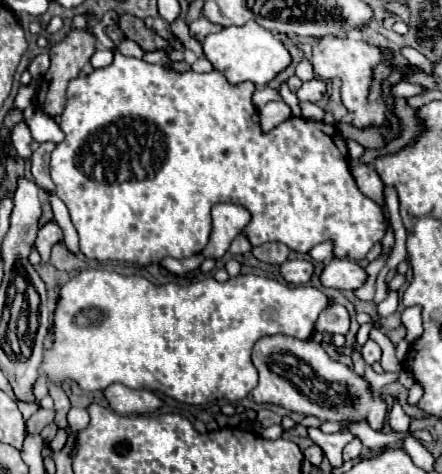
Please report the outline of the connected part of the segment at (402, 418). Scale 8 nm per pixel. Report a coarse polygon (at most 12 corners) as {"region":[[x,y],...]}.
{"region":[[392,405],[388,425],[394,431],[408,429],[414,417]]}

